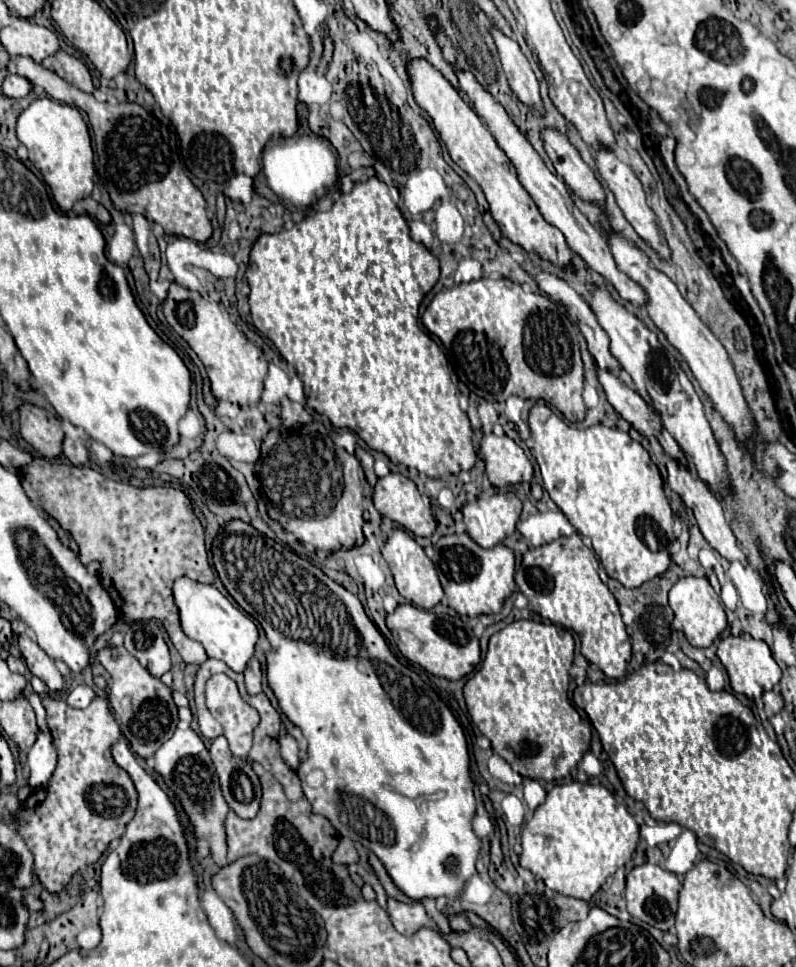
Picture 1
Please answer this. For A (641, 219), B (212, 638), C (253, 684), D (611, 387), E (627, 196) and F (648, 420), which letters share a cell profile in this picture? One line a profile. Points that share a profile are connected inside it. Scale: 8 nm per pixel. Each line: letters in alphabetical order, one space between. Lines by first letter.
A E
B
C
D F

